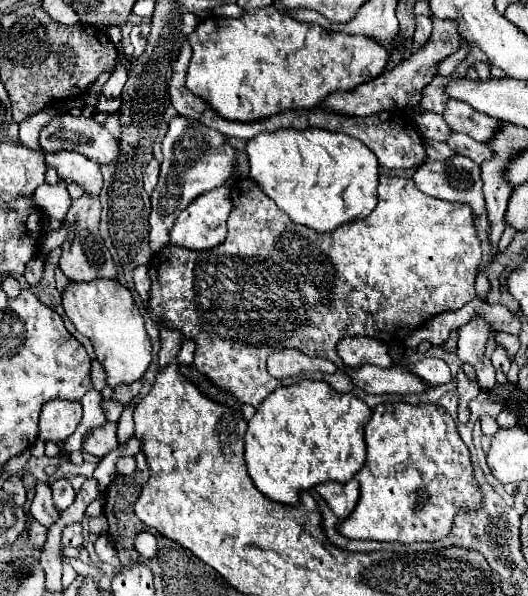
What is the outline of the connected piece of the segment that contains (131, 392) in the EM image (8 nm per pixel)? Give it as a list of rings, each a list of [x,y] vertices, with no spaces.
[[[134,382],[132,386],[118,386],[118,388],[114,390],[112,400],[120,402],[122,406],[126,406],[126,404],[130,404],[130,402],[132,402],[132,398],[140,392],[140,388],[142,388],[142,382]]]

